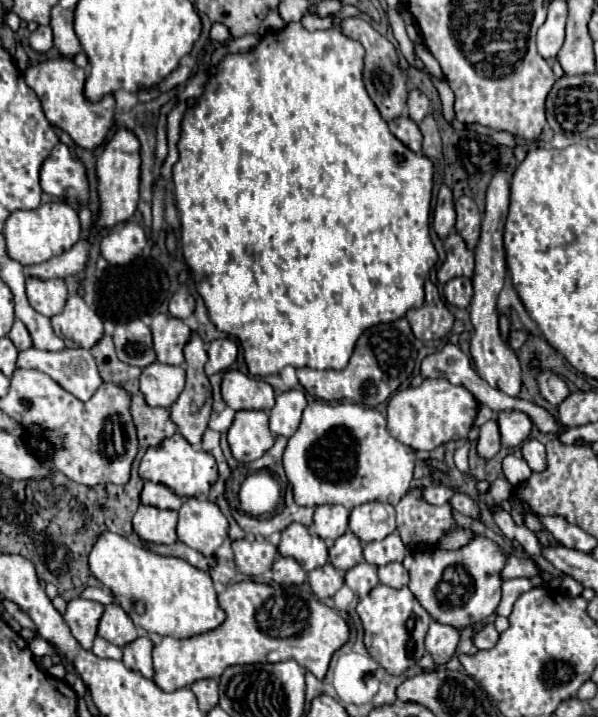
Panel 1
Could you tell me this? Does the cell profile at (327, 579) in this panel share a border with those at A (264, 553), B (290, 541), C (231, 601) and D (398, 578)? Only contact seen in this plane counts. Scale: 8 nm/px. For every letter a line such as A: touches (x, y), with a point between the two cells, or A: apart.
A: apart
B: touches (317, 567)
C: touches (315, 595)
D: apart

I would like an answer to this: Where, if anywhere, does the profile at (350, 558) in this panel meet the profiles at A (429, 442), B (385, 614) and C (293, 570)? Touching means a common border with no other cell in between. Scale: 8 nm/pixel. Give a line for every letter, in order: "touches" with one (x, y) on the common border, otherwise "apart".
A: apart
B: apart
C: apart

